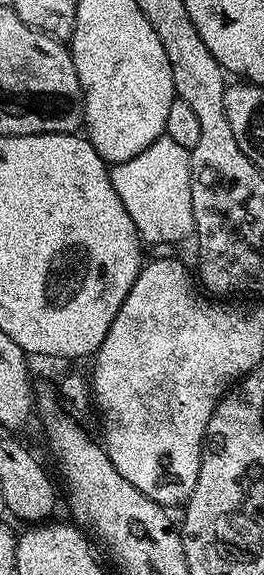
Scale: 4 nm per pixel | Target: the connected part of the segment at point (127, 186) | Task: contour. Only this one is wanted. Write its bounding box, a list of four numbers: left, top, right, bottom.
[110,135,194,245]

